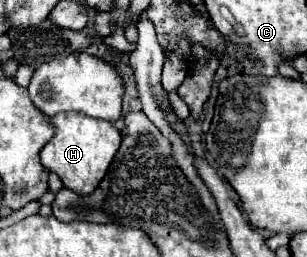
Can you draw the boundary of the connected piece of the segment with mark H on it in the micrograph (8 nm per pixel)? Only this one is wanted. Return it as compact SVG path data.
M62 112L52 118L52 124L56 128L54 138L42 148L40 160L42 164L58 174L64 188L74 190L76 194L92 194L96 186L102 182L114 154L120 146L120 132L118 128L108 120L98 120L92 116L84 116L78 112Z

